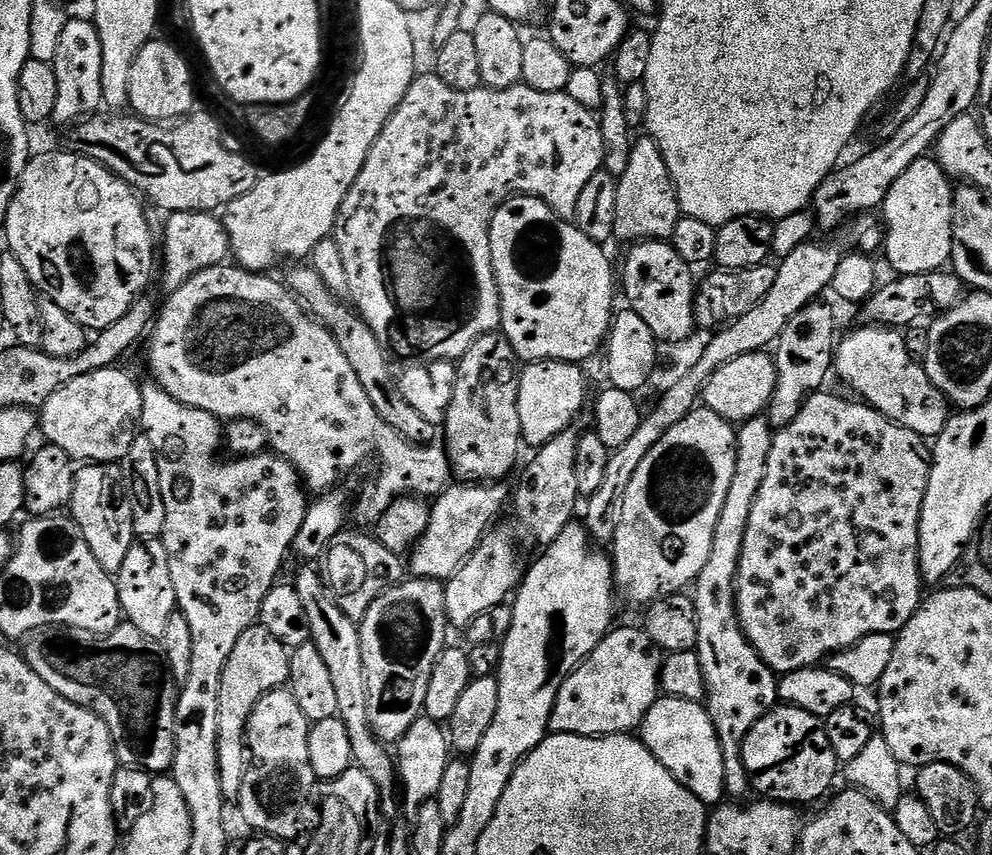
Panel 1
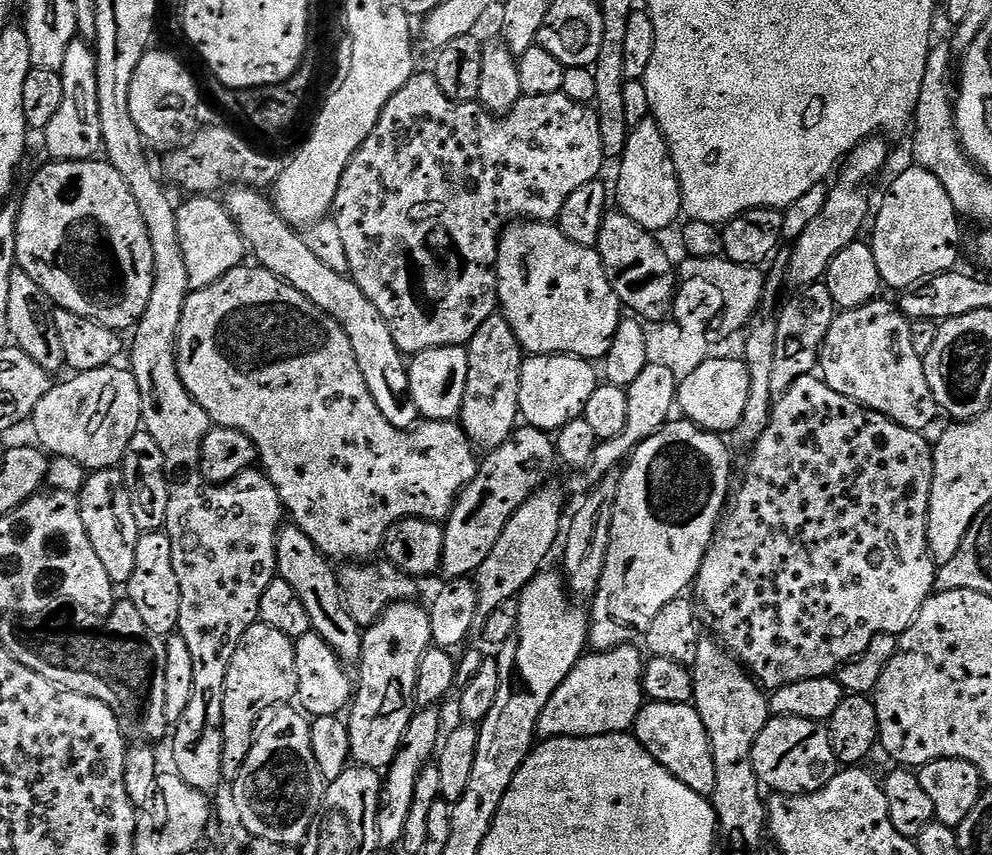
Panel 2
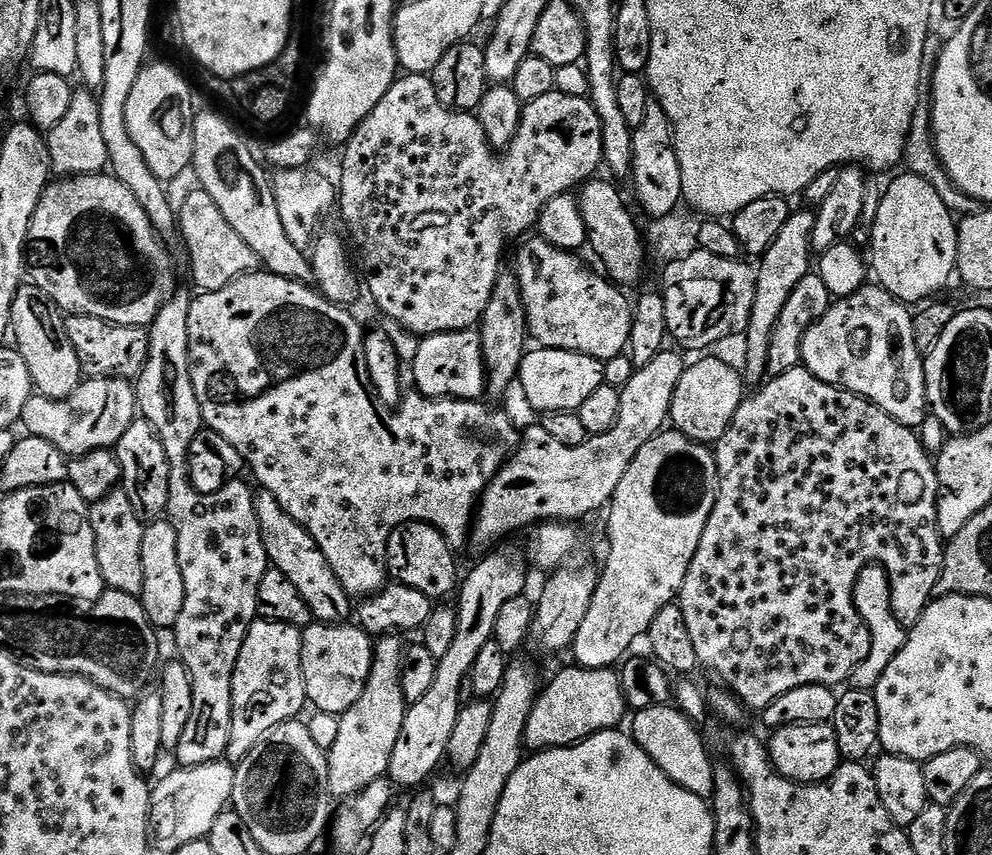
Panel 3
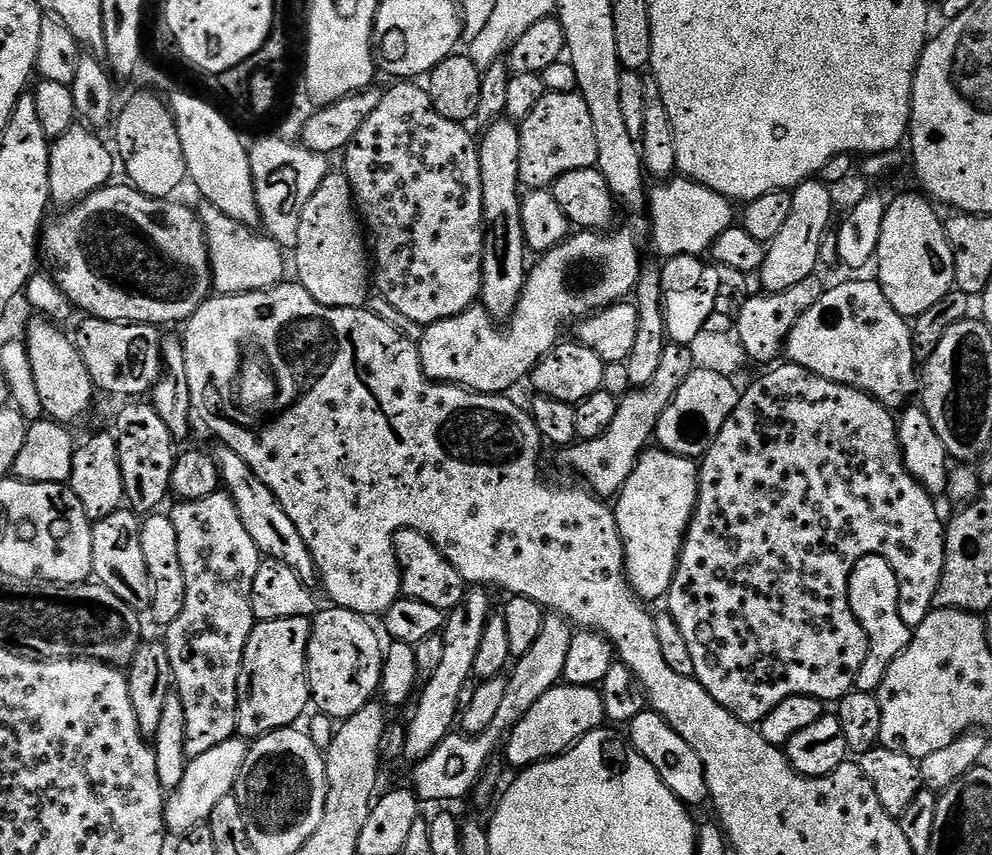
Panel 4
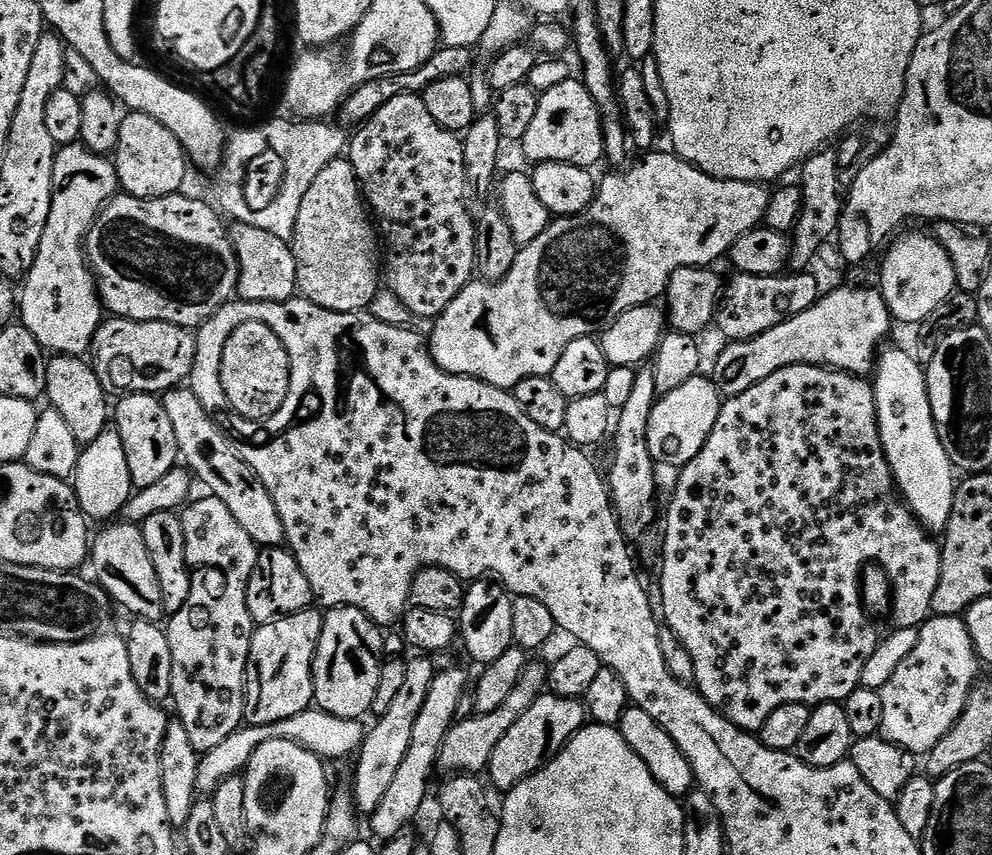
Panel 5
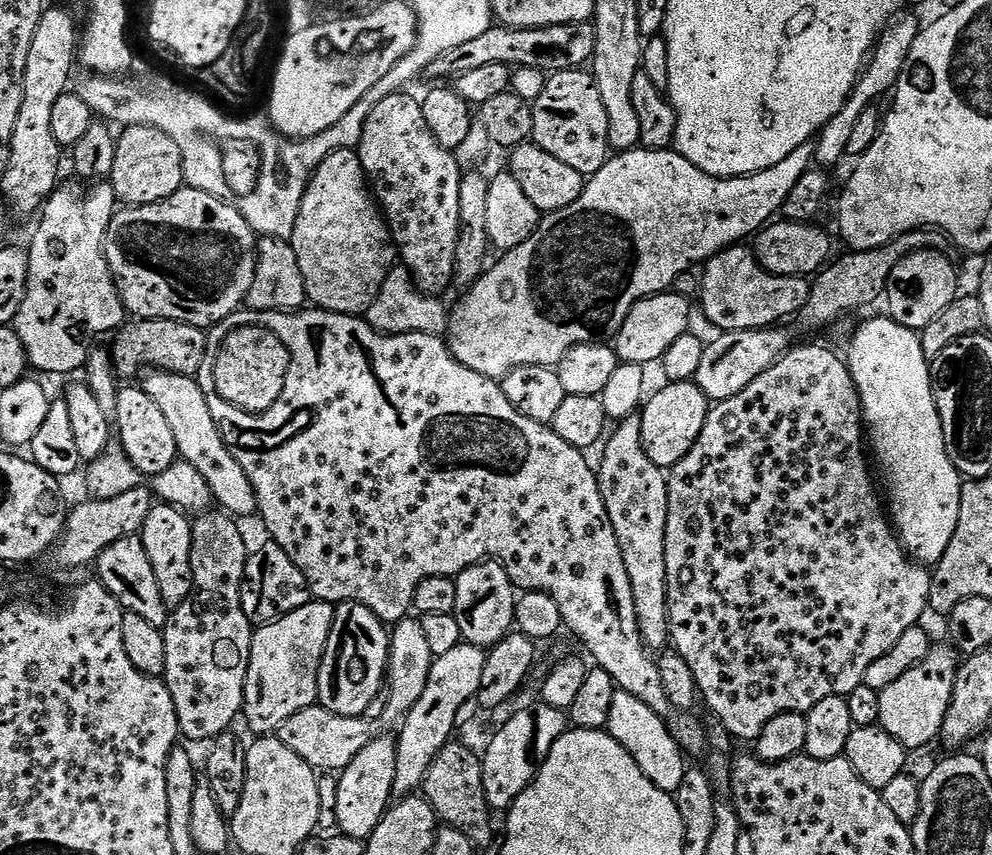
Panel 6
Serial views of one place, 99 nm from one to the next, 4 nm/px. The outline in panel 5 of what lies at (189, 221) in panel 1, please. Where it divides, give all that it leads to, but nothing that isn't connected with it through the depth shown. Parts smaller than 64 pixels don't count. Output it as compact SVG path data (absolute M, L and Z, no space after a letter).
M233 223L230 228L232 245L240 263L240 277L236 296L250 302L282 302L297 295L296 259L291 243L285 238L274 238L270 230L258 230L258 226Z

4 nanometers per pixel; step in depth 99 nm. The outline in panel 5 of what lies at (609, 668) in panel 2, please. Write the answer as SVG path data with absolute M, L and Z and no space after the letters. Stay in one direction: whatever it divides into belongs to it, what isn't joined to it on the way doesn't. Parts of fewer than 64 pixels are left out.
M545 694L540 696L510 730L506 730L502 742L494 746L494 754L490 754L490 762L486 769L487 779L492 779L493 789L501 788L506 794L518 782L534 775L539 768L544 768L555 758L570 741L575 732L579 732L586 724L586 708L579 699L566 696Z

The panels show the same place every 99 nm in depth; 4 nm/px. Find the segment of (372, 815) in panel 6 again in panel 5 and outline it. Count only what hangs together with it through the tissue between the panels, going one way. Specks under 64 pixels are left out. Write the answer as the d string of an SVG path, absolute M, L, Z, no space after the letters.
M416 654L416 657L407 659L406 677L397 697L390 702L386 714L377 717L374 728L365 733L356 759L356 772L352 782L353 796L357 811L363 815L371 815L380 804L384 794L391 785L406 753L410 748L411 735L414 732L414 723L421 714L422 706L425 705L426 695L436 676L438 666L431 661L429 655Z

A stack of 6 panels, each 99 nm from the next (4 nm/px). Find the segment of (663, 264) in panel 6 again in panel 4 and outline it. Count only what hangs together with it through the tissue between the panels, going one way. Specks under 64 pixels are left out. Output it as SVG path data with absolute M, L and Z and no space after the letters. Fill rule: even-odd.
M672 178L651 189L647 211L652 212L652 244L664 255L703 257L711 253L712 243L728 228L733 227L733 201L710 190L705 184L687 178ZM577 231L549 252L543 253L539 257L540 264L531 265L524 293L510 321L512 329L509 330L508 336L483 306L473 306L454 318L427 325L418 343L422 366L429 380L441 384L454 384L467 388L469 392L507 393L507 388L514 387L523 376L525 379L536 363L561 343L560 331L563 330L564 324L579 322L601 312L611 304L621 303L625 298L631 297L635 293L636 283L640 281L640 248L630 233L612 231Z

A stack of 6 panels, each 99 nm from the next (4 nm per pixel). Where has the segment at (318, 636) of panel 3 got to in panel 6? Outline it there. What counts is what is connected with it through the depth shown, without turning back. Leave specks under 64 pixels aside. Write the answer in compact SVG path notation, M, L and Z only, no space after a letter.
M342 604L337 607L334 626L330 630L330 638L326 642L326 650L322 658L322 666L318 674L318 704L334 715L362 716L374 702L374 698L386 684L388 670L389 629L366 606L361 604Z

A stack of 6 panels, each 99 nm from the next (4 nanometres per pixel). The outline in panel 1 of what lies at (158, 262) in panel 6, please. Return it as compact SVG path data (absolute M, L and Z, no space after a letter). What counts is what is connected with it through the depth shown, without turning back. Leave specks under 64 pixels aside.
M71 150L44 152L41 156L33 155L26 170L22 170L22 178L8 207L2 232L8 239L7 251L12 252L14 258L18 258L18 262L22 262L22 267L26 269L26 274L30 274L30 282L36 287L36 291L58 302L58 306L62 306L62 310L66 310L66 314L70 314L70 318L74 318L86 330L99 330L106 326L114 326L114 322L118 322L118 318L122 318L122 314L126 314L126 310L130 310L130 306L143 297L140 295L147 290L148 283L152 280L152 232L148 229L148 216L144 213L143 207L145 208L145 205L141 197L133 188L125 180L115 176L110 169L103 168L97 160Z

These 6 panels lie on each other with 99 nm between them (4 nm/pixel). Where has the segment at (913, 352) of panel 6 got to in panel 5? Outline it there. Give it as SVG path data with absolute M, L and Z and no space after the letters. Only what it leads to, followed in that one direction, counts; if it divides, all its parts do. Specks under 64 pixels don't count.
M885 347L874 369L878 430L884 453L900 495L917 520L933 534L943 533L950 522L958 483L934 422L928 397L928 377L911 351Z

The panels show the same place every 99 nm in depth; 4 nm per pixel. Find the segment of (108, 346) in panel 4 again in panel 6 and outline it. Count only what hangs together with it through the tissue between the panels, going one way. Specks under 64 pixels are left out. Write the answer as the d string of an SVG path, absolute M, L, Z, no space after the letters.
M137 319L135 322L125 323L124 327L115 333L114 339L116 341L110 344L110 351L117 377L139 377L149 370L199 377L200 367L206 358L208 332L198 326L173 320Z

